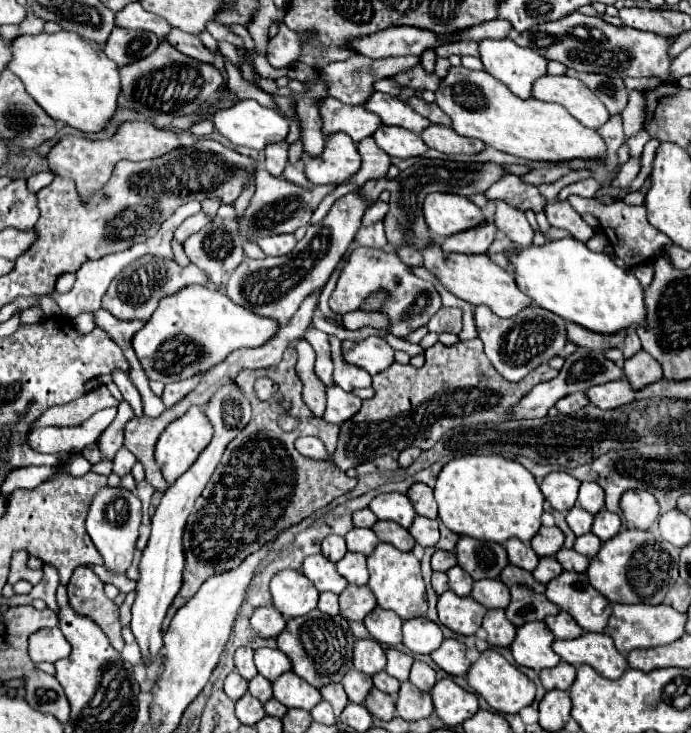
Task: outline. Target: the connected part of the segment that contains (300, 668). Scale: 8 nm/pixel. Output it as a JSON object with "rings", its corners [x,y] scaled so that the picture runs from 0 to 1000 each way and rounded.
{"rings":[[[462,831],[438,842],[427,842],[415,850],[410,864],[401,869],[401,883],[421,899],[424,915],[453,937],[467,937],[473,932],[488,932],[511,910],[511,869],[505,853],[493,839],[476,842]]]}

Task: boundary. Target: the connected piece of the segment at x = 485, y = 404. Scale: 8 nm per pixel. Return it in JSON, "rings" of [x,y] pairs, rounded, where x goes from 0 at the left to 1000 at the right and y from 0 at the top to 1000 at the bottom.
{"rings":[[[693,462],[661,465],[653,473],[632,468],[618,476],[618,492],[609,503],[569,495],[557,506],[540,512],[543,542],[528,544],[522,561],[496,577],[482,629],[488,637],[502,643],[520,632],[569,615],[583,615],[589,610],[624,613],[644,588],[667,580],[734,574],[737,558],[754,547],[768,528],[783,520],[797,520],[806,512],[809,506],[789,495],[774,501],[774,506],[751,523],[740,523],[716,506],[711,492],[702,487],[699,468]]]}

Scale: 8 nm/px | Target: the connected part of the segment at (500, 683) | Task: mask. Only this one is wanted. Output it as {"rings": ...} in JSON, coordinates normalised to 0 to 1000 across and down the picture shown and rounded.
{"rings":[[[705,885],[676,915],[676,932],[687,940],[716,970],[722,973],[751,973],[757,965],[768,962],[774,954],[774,935],[748,910],[742,910],[728,894]]]}

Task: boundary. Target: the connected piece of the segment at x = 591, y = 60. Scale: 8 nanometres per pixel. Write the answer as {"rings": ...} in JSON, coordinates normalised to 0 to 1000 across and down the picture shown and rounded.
{"rings":[[[826,18],[809,29],[783,31],[768,37],[766,42],[745,50],[745,59],[754,64],[766,64],[786,75],[789,80],[809,83],[821,91],[829,91],[835,97],[855,97],[855,100],[876,100],[876,102],[896,102],[904,105],[954,105],[959,113],[977,111],[971,108],[968,89],[971,80],[965,78],[965,67],[974,59],[974,53],[954,50],[936,42],[922,42],[913,37],[887,37],[864,23],[849,23],[835,18]]]}

